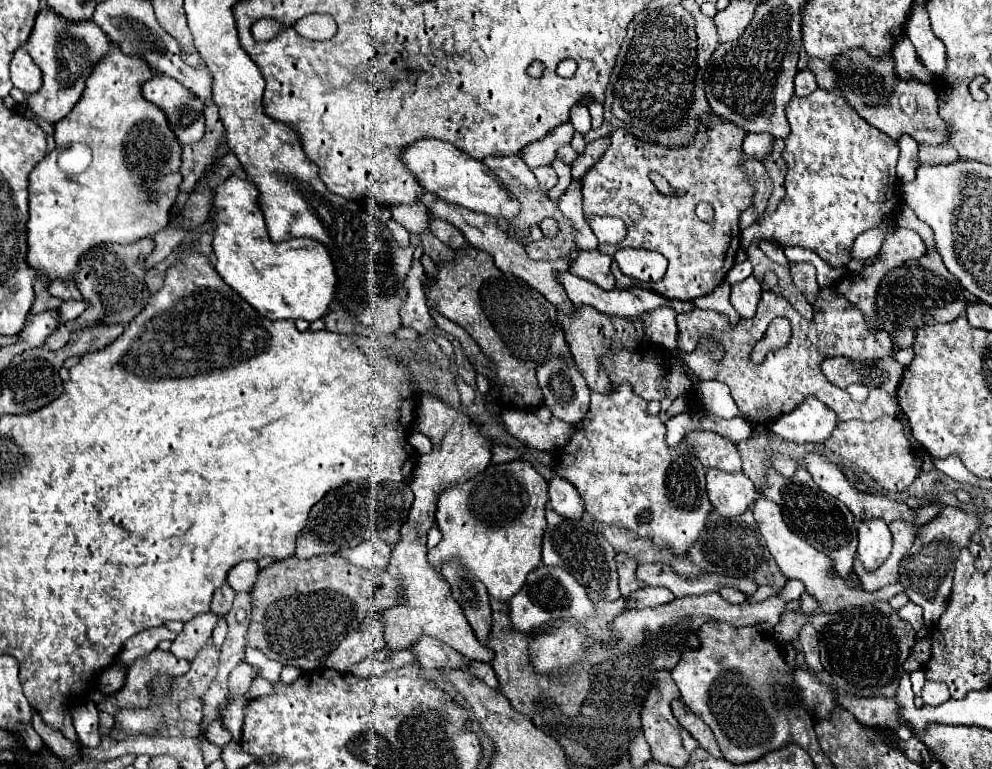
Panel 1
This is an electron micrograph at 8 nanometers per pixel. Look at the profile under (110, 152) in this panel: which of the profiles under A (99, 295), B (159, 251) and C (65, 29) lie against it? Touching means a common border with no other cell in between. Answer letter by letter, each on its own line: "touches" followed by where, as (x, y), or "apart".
A: touches (106, 242)
B: touches (161, 229)
C: touches (84, 86)

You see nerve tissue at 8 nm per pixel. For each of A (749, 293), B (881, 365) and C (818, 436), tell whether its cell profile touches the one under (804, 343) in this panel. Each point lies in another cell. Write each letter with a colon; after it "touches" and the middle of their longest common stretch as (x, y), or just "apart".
A: touches (757, 307)
B: touches (846, 357)
C: touches (815, 398)

